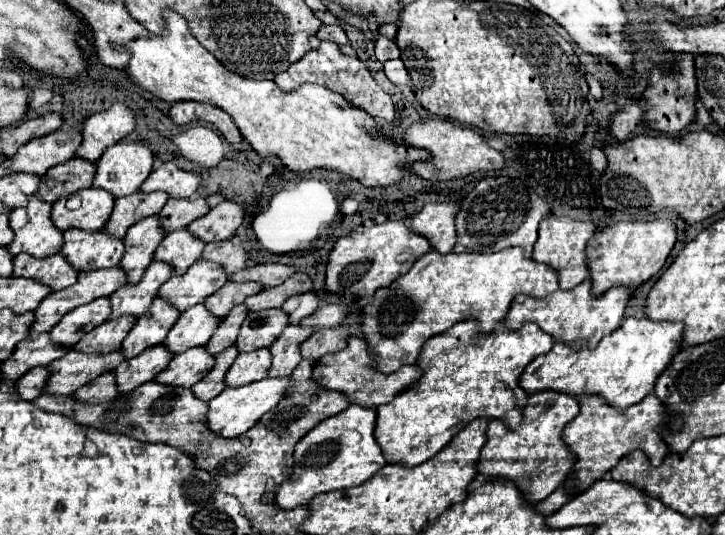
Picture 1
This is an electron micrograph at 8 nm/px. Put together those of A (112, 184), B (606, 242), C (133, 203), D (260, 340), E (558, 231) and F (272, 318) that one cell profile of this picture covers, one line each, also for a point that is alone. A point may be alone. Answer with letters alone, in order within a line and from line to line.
A
B
C
D F
E

